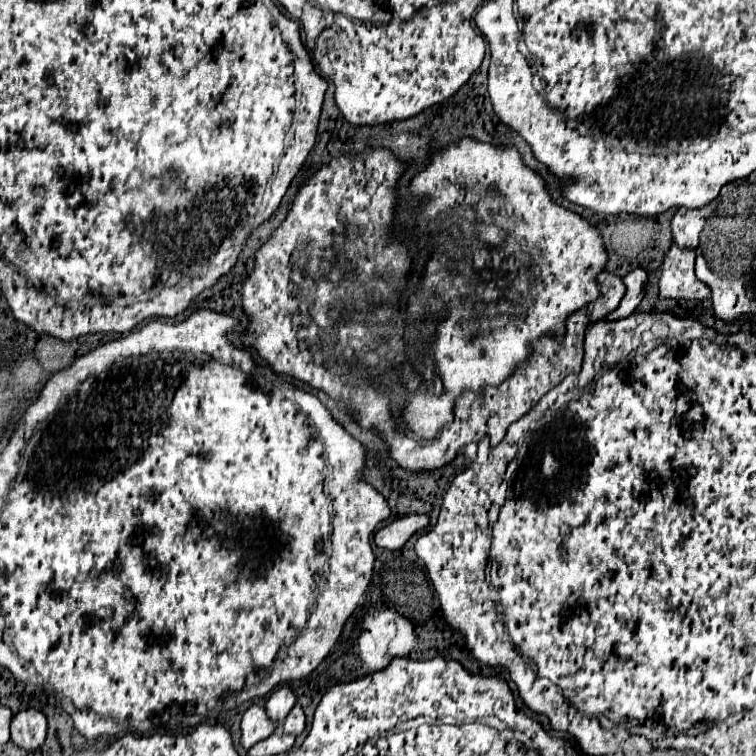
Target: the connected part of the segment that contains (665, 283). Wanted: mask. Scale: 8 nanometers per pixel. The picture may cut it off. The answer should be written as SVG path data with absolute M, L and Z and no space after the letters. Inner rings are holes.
M671 247L661 265L659 277L659 297L675 299L707 299L709 289L693 273L695 253L689 249Z

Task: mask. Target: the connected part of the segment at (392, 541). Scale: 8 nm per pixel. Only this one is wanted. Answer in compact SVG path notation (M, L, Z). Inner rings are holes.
M405 515L399 519L393 519L385 527L381 527L375 533L375 545L391 551L399 551L405 547L405 543L419 531L429 527L427 515Z

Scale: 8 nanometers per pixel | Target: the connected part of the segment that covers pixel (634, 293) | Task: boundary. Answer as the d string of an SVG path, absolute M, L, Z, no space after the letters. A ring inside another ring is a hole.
M637 267L633 269L631 273L627 273L623 277L625 281L625 287L627 287L627 293L623 297L623 301L619 303L619 307L607 317L607 319L623 319L623 317L629 317L637 305L641 303L641 299L645 297L645 287L647 287L647 271L643 267Z

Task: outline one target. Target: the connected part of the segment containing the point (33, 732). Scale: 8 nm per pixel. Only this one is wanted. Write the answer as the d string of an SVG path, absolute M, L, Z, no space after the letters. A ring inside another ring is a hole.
M37 709L19 711L11 721L11 741L27 753L39 751L47 735L47 719Z

